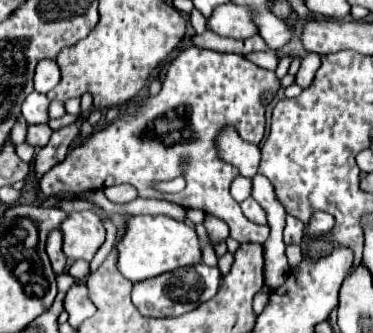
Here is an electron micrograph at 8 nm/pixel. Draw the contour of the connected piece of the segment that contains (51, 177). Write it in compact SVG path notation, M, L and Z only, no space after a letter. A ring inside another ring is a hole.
M190 46L170 62L158 96L138 96L108 128L74 146L58 166L40 178L40 190L44 196L56 196L58 192L78 194L82 190L102 190L112 184L128 182L138 188L140 198L164 198L178 206L198 208L222 218L230 226L230 238L240 244L264 244L270 236L270 226L250 222L242 214L240 204L230 194L230 184L238 176L238 170L218 158L214 138L222 126L232 124L244 140L260 144L266 130L260 96L266 90L278 88L280 80L272 70L246 64L242 54ZM140 102L142 106L138 106ZM184 156L188 158L186 168L180 166ZM178 174L186 178L182 192L164 194L152 188L154 182L174 180Z

